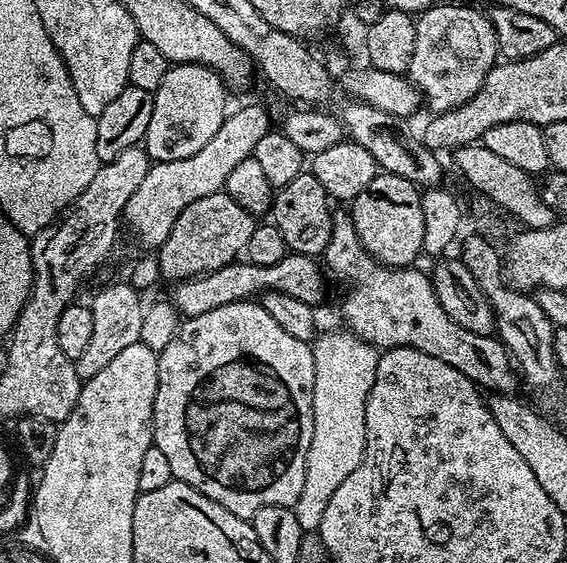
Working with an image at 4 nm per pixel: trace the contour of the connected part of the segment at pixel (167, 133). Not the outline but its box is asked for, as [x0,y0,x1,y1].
[143,64,227,162]

